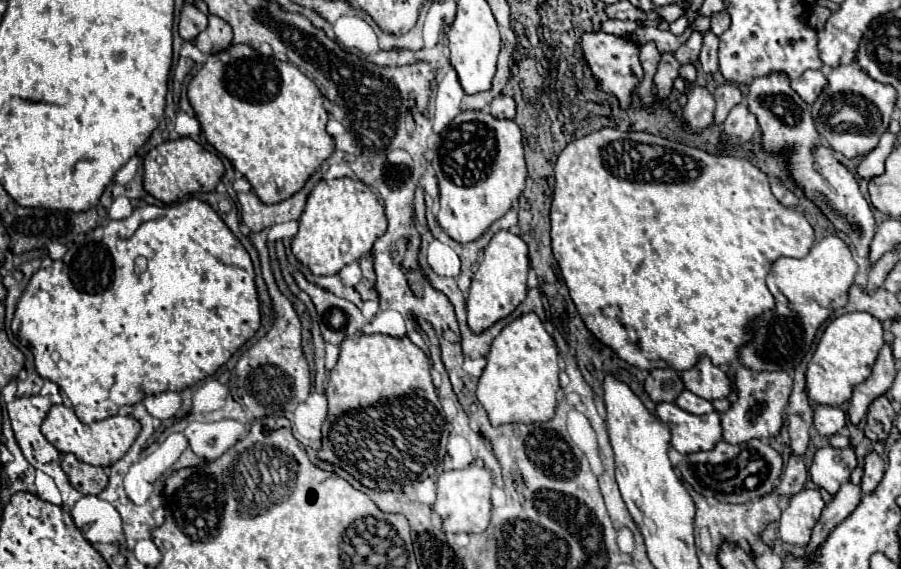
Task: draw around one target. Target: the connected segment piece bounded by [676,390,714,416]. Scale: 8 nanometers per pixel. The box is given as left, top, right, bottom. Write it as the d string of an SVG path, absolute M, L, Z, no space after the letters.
M682 390L682 392L680 392L680 396L676 398L676 404L678 404L682 410L686 410L686 412L690 412L690 414L698 414L698 416L700 416L700 414L710 414L710 412L714 410L708 400L700 398L700 396L696 396L696 394L688 392L688 390Z

